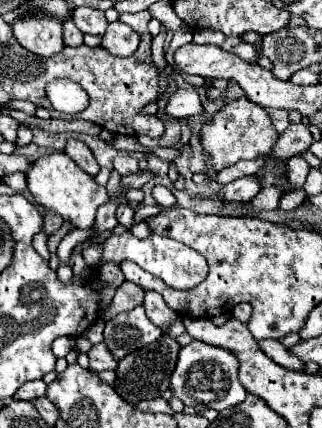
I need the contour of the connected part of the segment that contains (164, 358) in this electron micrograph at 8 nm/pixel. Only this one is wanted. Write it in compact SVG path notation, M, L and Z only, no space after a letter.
M162 335L156 343L142 347L142 349L136 349L130 355L126 355L124 359L120 359L118 369L116 369L116 383L114 383L116 393L132 405L136 405L144 399L160 397L170 385L170 375L176 367L178 351L180 351L180 345L172 337Z

